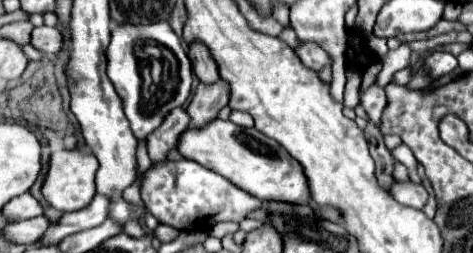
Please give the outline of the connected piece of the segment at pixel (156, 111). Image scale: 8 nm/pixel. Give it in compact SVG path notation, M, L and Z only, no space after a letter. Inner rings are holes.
M168 21L152 25L118 25L112 31L112 41L106 51L108 77L122 97L126 119L134 137L146 141L146 137L162 125L166 113L186 103L192 89L192 63L182 49L182 41L176 37Z

